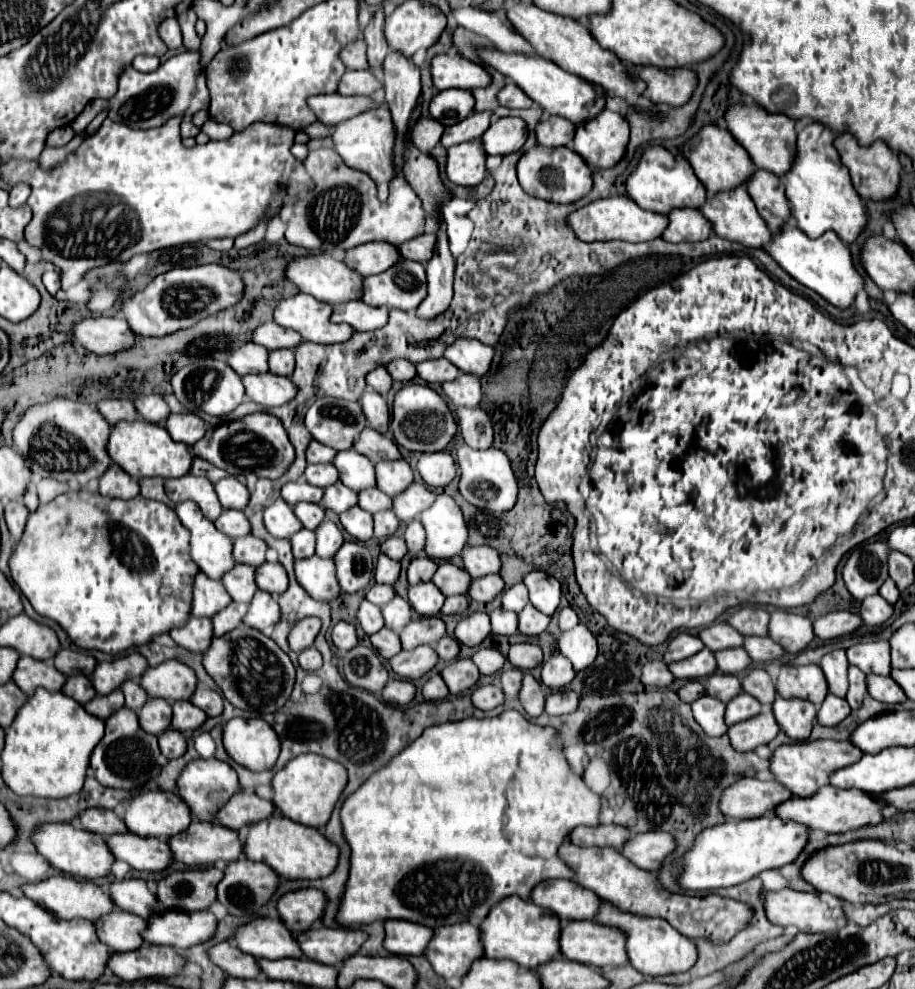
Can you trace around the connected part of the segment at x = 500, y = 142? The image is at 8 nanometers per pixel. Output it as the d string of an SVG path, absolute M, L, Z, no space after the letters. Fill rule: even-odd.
M500 117L482 133L480 141L486 155L508 155L518 151L528 137L526 123L518 117Z

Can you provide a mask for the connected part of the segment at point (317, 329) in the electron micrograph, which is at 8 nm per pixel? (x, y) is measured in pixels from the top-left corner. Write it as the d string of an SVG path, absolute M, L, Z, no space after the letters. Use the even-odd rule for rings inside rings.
M296 293L276 303L274 321L282 327L294 329L302 335L304 341L312 343L342 343L350 339L350 333L354 329L346 323L332 323L330 313L330 305L306 293Z

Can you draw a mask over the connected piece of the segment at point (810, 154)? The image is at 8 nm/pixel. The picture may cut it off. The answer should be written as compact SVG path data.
M808 123L798 131L796 153L790 169L782 175L792 219L810 239L834 231L844 243L852 243L866 225L866 209L850 183L848 169L842 165L834 145L834 133L822 123Z

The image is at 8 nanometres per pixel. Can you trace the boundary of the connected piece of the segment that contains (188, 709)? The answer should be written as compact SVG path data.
M176 701L172 705L172 729L178 729L180 733L198 729L206 719L206 713L192 705L190 701Z

